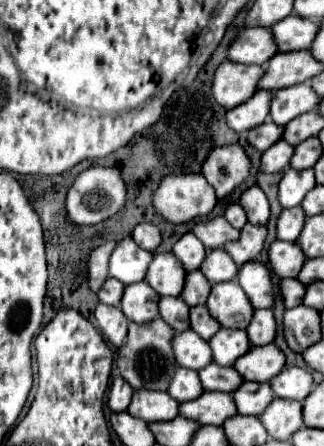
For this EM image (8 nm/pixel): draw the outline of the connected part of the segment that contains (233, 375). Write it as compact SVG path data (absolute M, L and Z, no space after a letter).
M210 364L204 370L200 370L198 374L200 374L204 390L220 390L220 392L232 394L244 382L244 378L234 368L226 368L226 366L218 366L218 364Z

